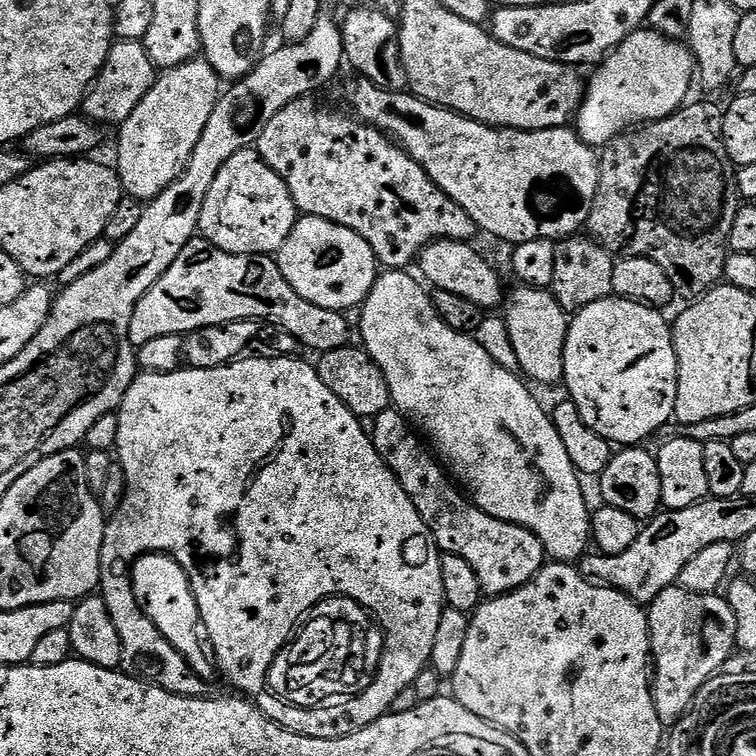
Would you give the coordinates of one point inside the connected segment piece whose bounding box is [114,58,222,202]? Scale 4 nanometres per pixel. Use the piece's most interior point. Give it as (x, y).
(156, 143)

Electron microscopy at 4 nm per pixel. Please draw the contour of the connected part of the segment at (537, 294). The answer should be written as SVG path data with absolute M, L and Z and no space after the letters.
M516 286L512 293L510 291L507 293L502 305L502 315L506 322L506 330L510 332L514 354L518 354L520 372L533 385L559 385L564 378L564 351L570 323L569 313L565 312L562 305L553 298L551 291Z

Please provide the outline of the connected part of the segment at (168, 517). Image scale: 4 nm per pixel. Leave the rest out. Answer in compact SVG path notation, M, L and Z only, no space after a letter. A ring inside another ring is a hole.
M251 356L245 360L233 360L231 364L224 364L221 368L198 370L184 366L179 372L141 371L137 375L126 390L118 409L120 425L114 452L118 457L118 463L124 468L126 487L124 501L120 504L118 511L111 513L104 530L100 555L99 591L110 610L110 618L114 618L114 630L118 630L125 661L131 662L134 658L142 658L142 668L139 668L135 675L155 684L158 688L164 688L179 696L204 696L206 690L203 688L205 685L202 680L196 676L193 667L182 656L181 651L159 633L158 626L154 626L154 622L144 618L148 610L146 606L137 607L135 597L138 590L134 590L133 584L130 584L134 578L132 576L134 568L144 558L164 556L172 560L180 568L186 584L194 586L194 598L197 600L200 611L202 632L210 645L215 667L228 675L229 682L236 687L233 689L251 700L256 707L261 708L274 723L303 736L329 740L330 738L346 738L346 734L354 734L378 722L378 718L391 712L391 703L394 698L402 690L412 686L420 672L429 667L434 634L438 631L438 622L442 618L446 605L442 590L442 566L440 565L442 553L440 547L436 545L436 540L430 534L426 522L422 522L414 502L410 502L406 490L402 490L398 478L389 470L384 459L378 454L378 450L372 445L372 438L367 437L359 426L359 416L355 416L337 398L334 390L330 390L330 386L322 382L319 371L313 365L311 368L306 361L300 359L296 356L283 356L282 358ZM331 596L345 596L346 599L353 600L354 603L361 604L364 608L369 608L376 615L375 623L385 630L412 628L413 634L416 635L416 652L385 651L382 662L375 669L374 679L368 687L360 691L358 698L350 698L350 702L340 704L340 708L328 712L300 712L286 709L284 704L276 704L274 696L266 690L266 674L270 674L270 666L278 659L280 651L286 647L293 639L294 633L301 627L300 619L315 604L320 604L323 600L330 599Z

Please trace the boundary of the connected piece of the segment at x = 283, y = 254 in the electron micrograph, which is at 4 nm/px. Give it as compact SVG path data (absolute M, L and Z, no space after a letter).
M301 215L296 221L290 238L286 238L274 256L286 282L314 306L347 313L348 308L359 309L376 285L378 261L370 242L346 226L338 226L326 218Z

